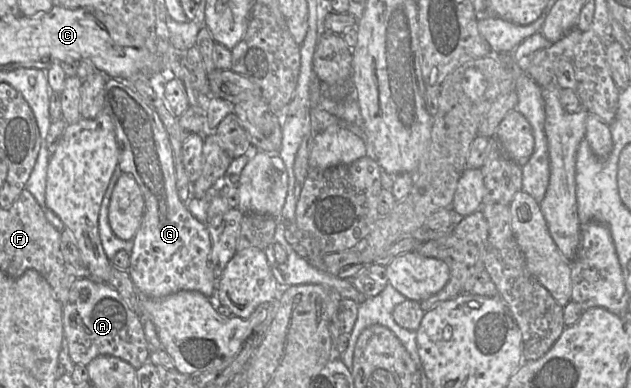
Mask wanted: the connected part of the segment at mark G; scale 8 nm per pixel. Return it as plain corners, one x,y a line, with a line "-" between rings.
110,78
104,88
104,109
115,127
119,148
119,167
138,183
144,199
144,213
133,238
128,272
136,289
149,297
162,298
181,290
195,290
210,298
216,292
216,277
210,260
211,238
205,223
198,221
177,193
171,145
166,130
154,108
132,89

